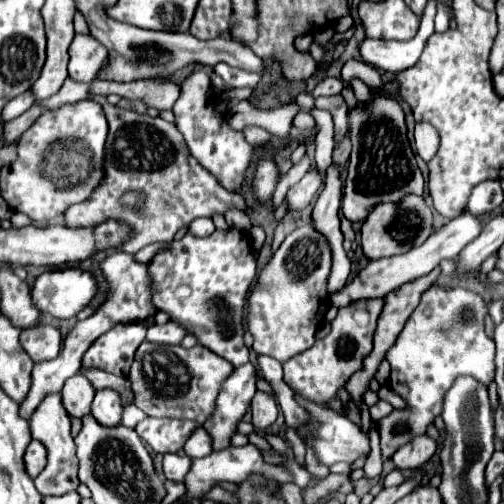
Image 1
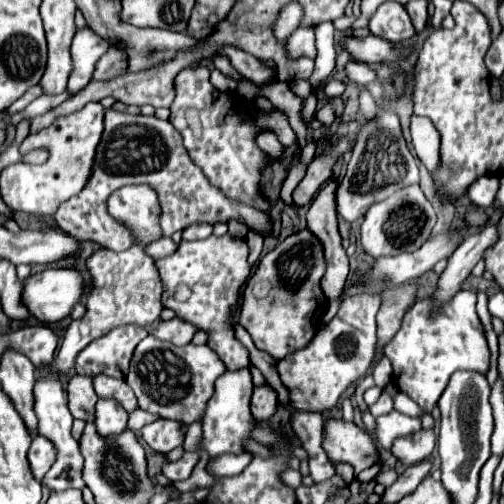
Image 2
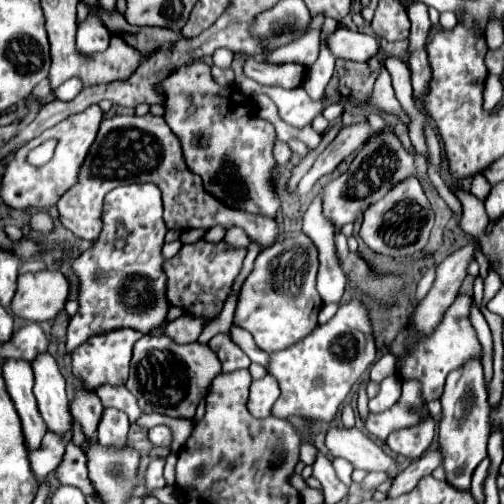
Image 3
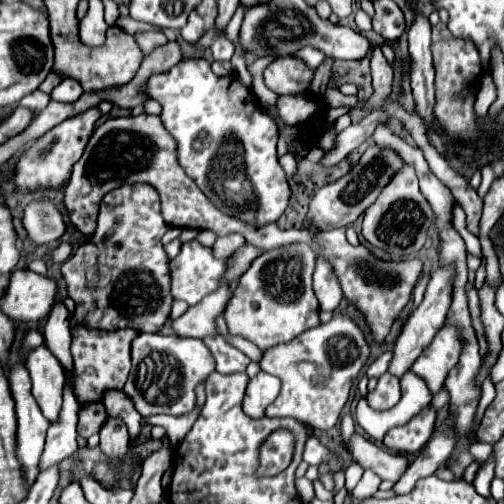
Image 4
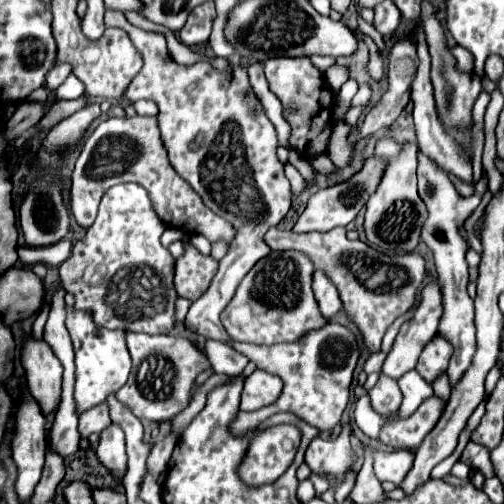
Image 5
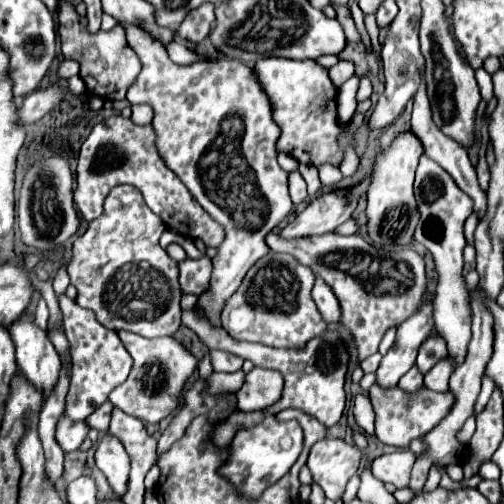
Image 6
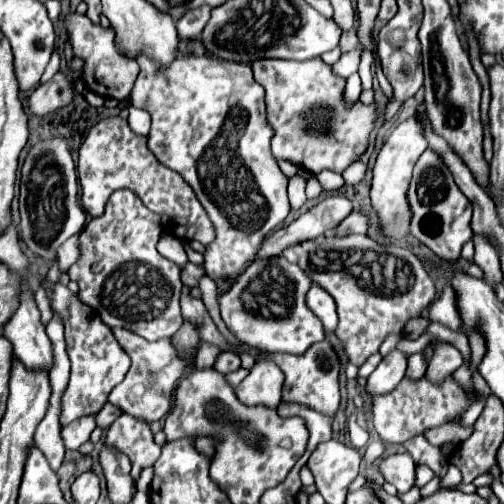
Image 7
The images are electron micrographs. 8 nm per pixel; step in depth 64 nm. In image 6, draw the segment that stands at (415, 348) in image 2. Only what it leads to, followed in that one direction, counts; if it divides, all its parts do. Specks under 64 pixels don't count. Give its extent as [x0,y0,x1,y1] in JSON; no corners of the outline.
[416,338,448,374]

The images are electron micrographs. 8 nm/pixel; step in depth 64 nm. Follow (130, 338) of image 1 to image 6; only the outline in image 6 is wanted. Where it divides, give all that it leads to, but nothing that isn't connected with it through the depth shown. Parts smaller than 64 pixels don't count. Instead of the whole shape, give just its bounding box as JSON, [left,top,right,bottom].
[58,294,132,420]

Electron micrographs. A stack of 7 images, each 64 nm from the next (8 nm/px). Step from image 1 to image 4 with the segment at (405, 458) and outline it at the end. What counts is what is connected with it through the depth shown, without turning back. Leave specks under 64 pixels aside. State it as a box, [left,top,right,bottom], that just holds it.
[384,406,436,452]

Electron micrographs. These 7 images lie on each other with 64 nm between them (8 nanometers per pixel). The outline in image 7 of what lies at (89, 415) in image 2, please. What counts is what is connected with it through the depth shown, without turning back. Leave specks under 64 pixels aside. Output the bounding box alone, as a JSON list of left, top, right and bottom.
[96,404,122,428]

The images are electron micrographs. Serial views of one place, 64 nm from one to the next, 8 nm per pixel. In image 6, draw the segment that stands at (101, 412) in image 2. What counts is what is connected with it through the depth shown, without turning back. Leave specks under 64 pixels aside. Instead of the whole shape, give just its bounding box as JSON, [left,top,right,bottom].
[96,434,130,498]

